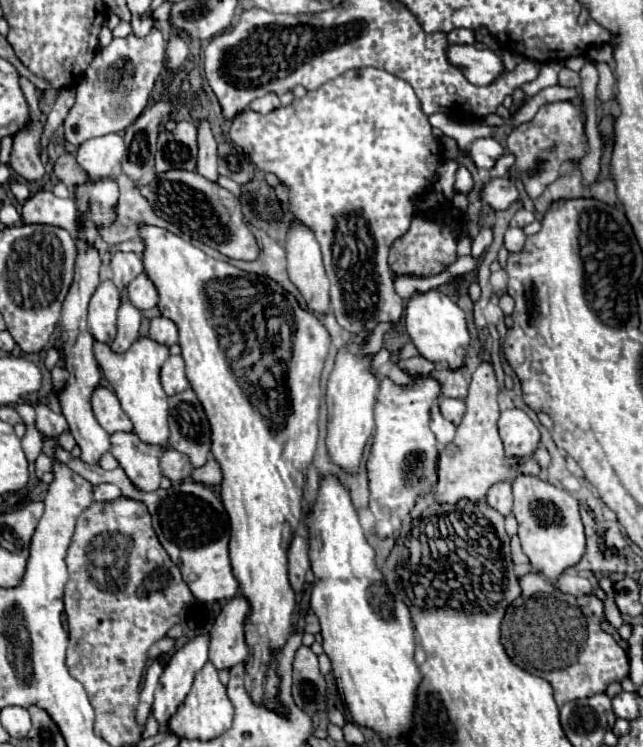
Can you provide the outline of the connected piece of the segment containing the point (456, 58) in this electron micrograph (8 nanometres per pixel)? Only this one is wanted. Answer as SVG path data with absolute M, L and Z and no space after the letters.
M449 44L447 60L457 66L463 76L475 86L491 84L491 80L495 80L495 76L503 72L503 60L489 48L477 50L469 44Z

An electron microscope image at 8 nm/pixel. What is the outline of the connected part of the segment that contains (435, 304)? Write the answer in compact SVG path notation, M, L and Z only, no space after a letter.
M429 290L425 294L415 294L409 300L405 308L405 328L415 348L419 350L419 354L427 358L429 362L433 364L443 362L451 370L459 370L465 364L469 356L469 348L471 348L471 334L467 330L463 310L441 290Z

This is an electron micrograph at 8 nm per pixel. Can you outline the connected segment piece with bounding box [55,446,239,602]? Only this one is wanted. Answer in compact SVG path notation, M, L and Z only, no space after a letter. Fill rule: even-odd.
M57 446L55 450L57 460L65 462L73 472L81 474L85 480L97 484L97 482L113 482L121 488L121 494L127 498L141 500L151 516L153 516L153 528L157 532L157 538L161 546L167 550L169 558L179 566L185 584L193 592L193 596L199 602L219 602L229 600L237 594L237 580L231 572L229 562L229 516L221 504L221 500L213 494L213 490L207 490L205 484L183 480L179 484L173 484L169 490L155 490L155 492L141 492L137 490L131 480L125 476L121 468L117 470L103 470L101 466L91 466L81 462L79 458L73 458L69 452Z

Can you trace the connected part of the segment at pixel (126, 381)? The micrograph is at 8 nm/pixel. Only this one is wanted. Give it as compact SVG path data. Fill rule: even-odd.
M139 338L125 354L111 352L109 346L95 342L93 346L95 358L103 370L103 376L113 386L115 394L119 396L121 408L133 422L133 432L145 442L153 446L167 448L169 446L169 408L167 408L167 394L159 382L159 368L169 358L169 348L163 344L153 342L151 338Z

